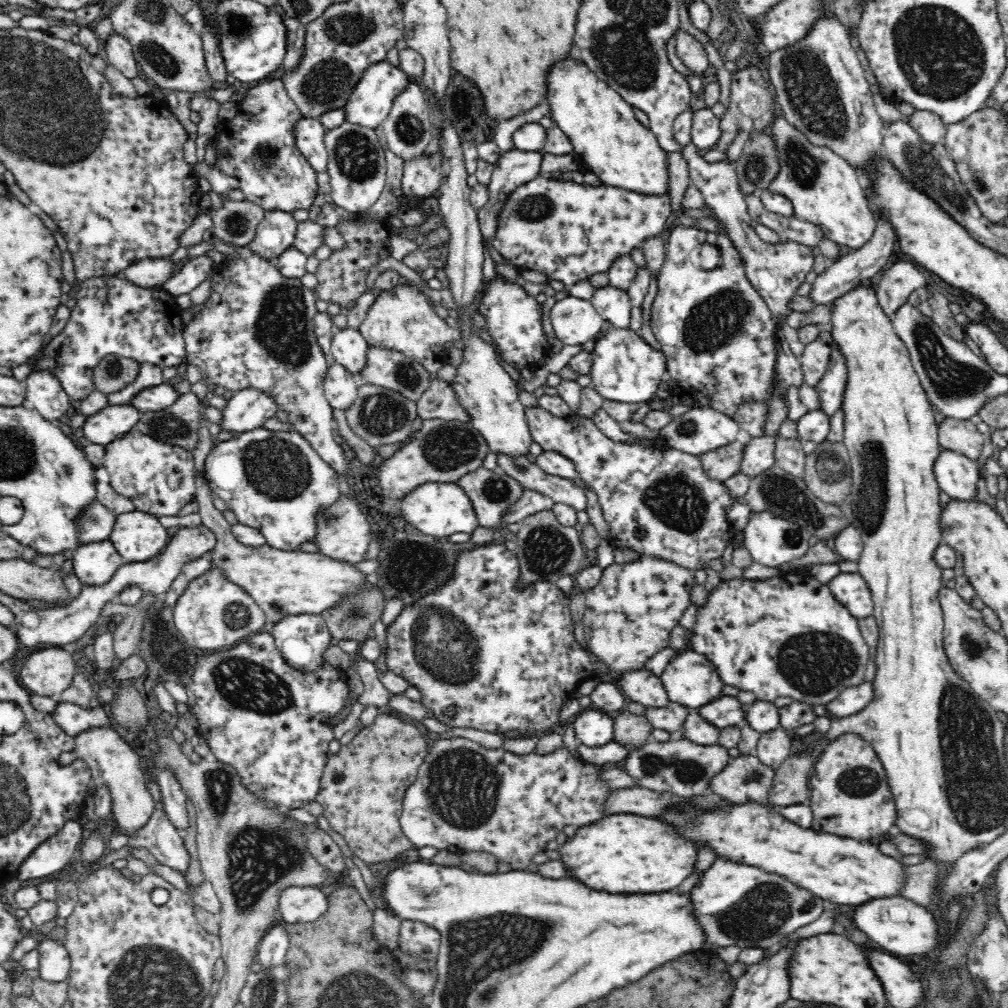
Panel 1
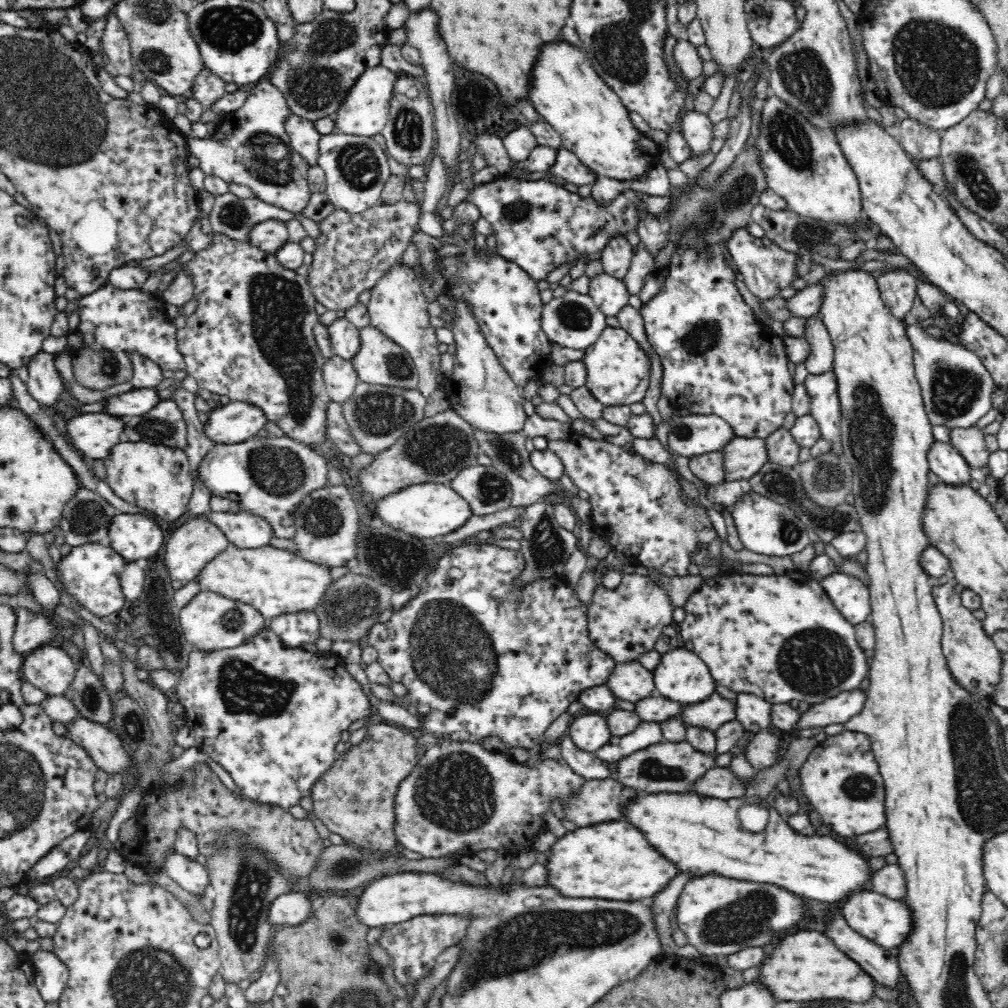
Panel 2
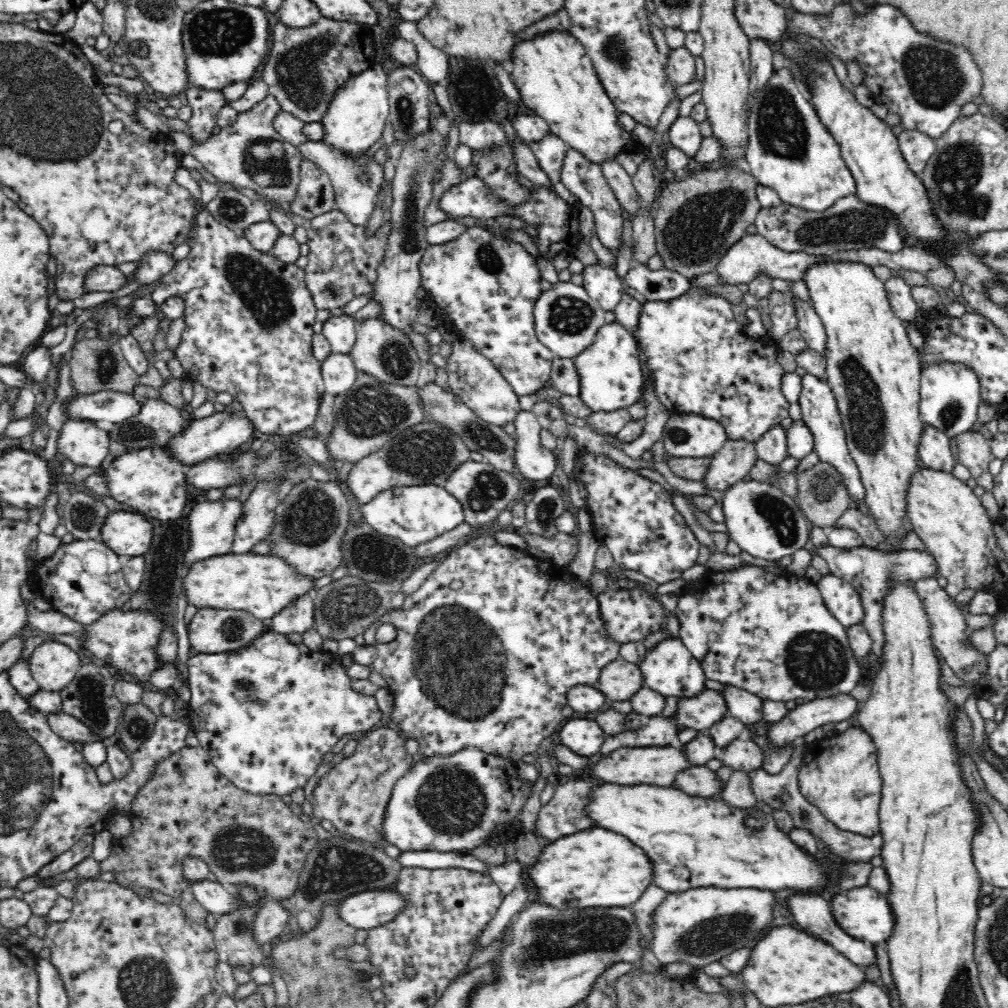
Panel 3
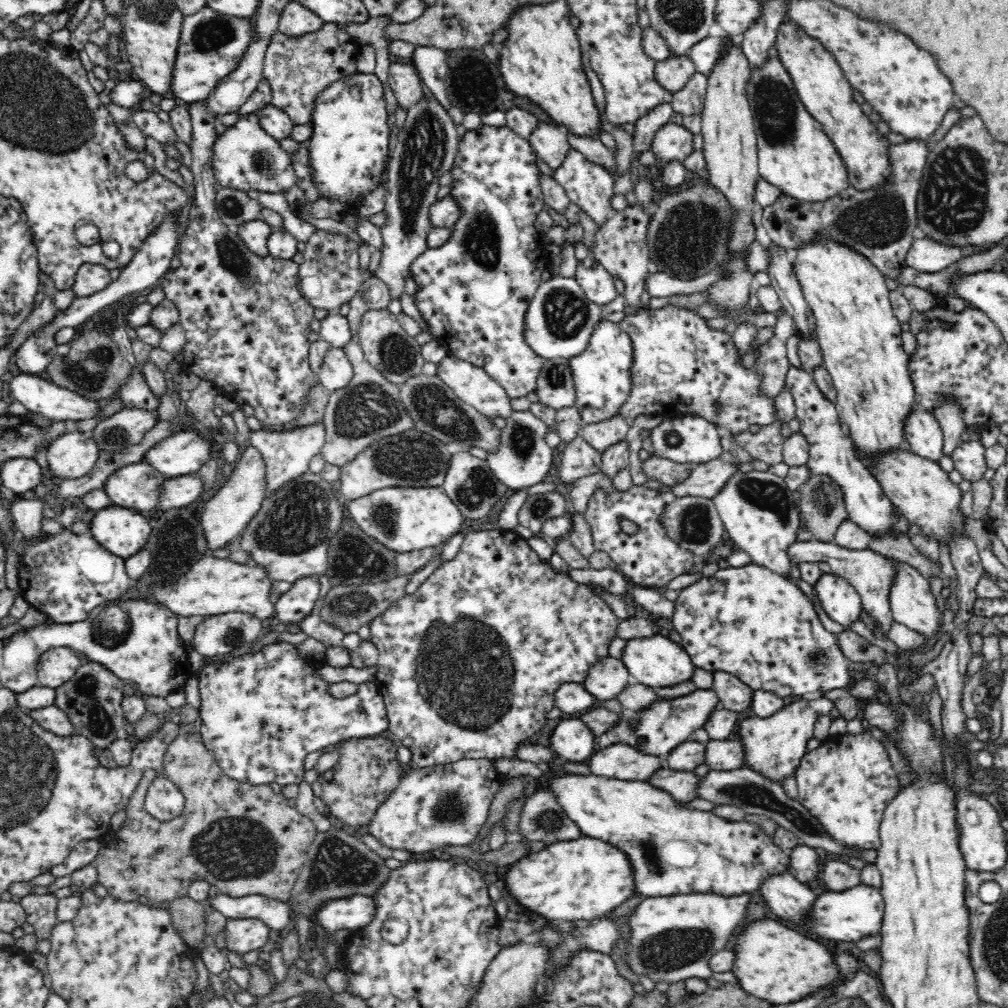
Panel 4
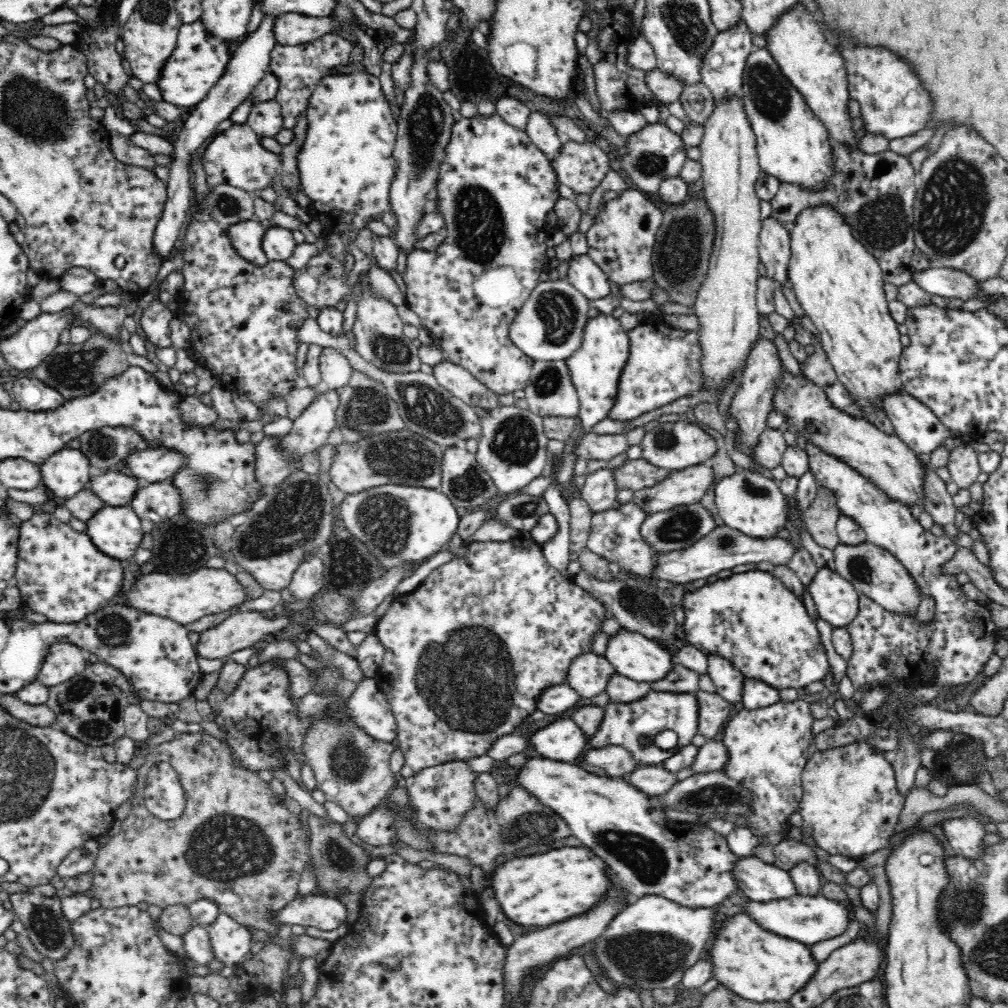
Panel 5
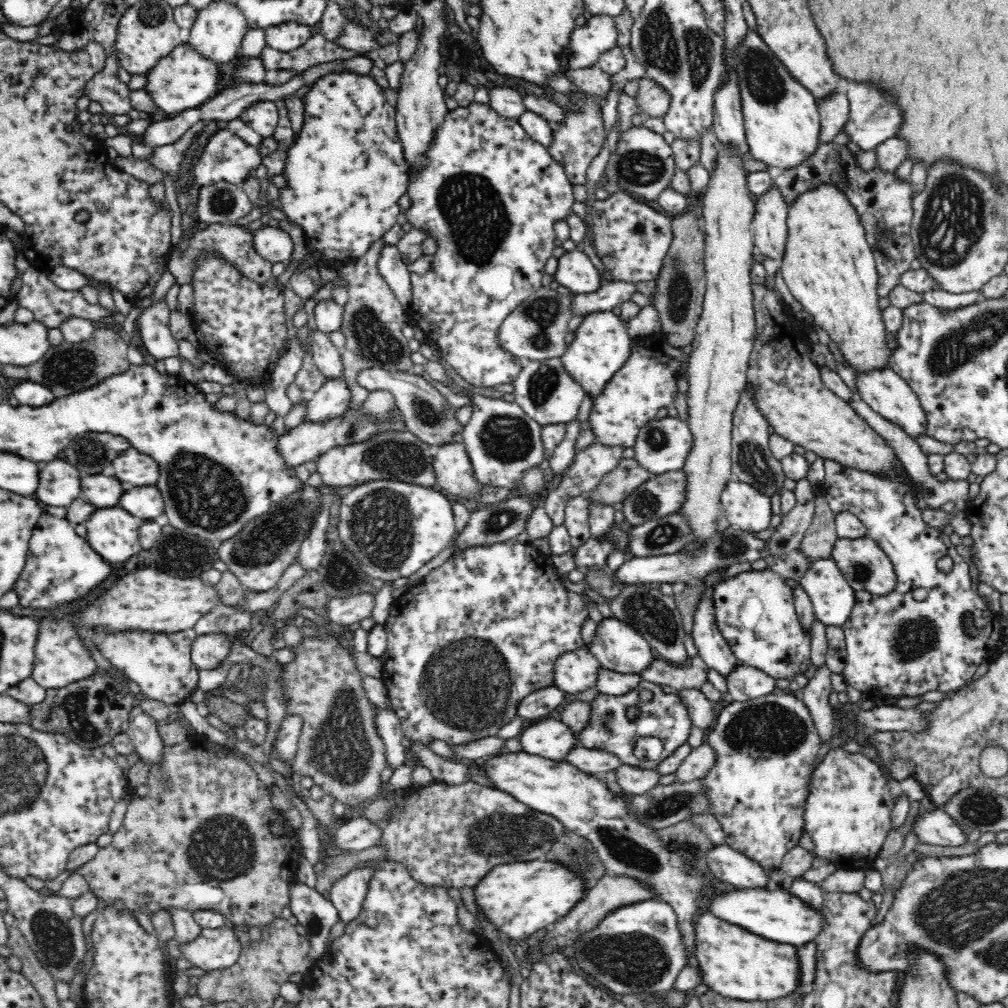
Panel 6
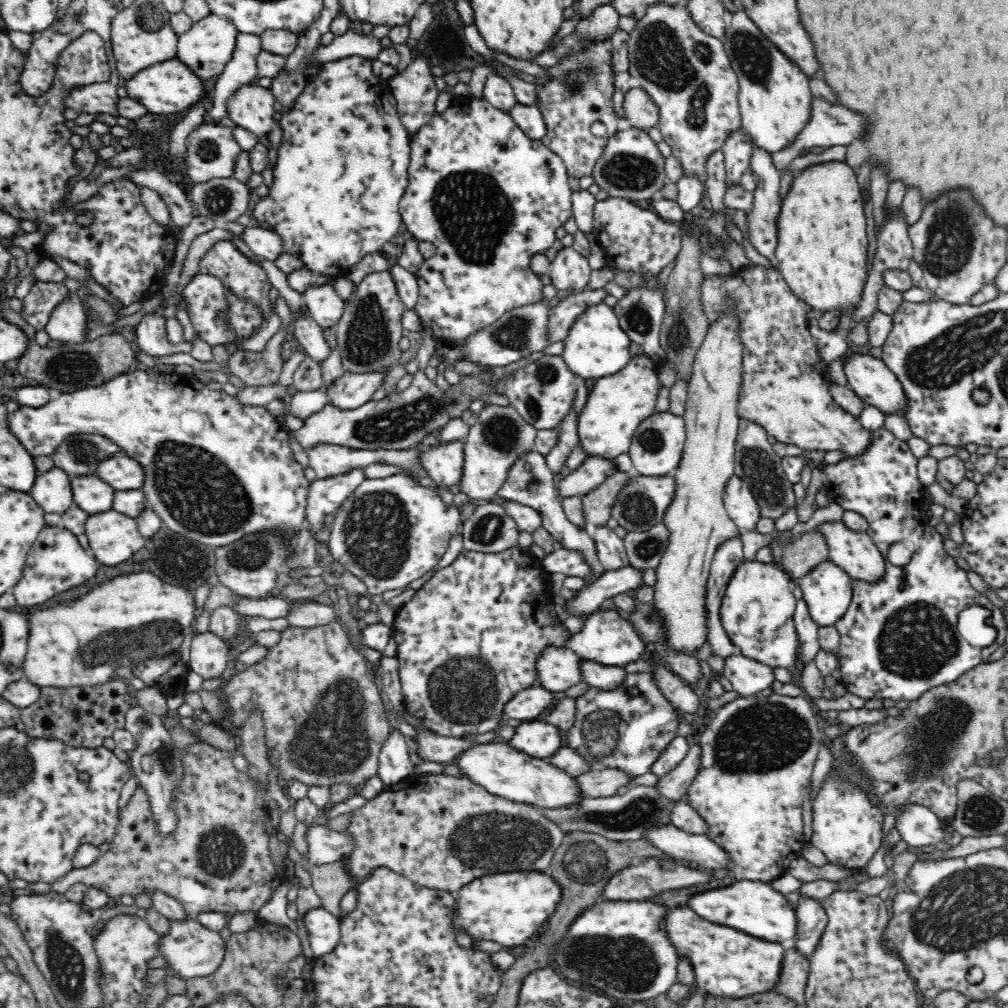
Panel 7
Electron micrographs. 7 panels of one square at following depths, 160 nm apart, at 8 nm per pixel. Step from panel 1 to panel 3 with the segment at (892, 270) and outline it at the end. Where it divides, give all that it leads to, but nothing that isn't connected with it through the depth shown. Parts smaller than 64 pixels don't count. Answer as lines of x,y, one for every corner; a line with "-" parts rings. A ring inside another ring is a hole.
891,277
884,281
887,297
893,313
900,320
911,322
919,309
912,295
912,287
902,277

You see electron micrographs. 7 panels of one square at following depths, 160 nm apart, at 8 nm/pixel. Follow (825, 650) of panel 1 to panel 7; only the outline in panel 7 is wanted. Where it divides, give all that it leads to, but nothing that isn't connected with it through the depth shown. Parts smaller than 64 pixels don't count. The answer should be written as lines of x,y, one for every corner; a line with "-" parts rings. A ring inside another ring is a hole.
758,561
736,568
721,603
720,620
742,656
774,668
794,668
800,663
800,639
793,616
797,606
793,584
783,570

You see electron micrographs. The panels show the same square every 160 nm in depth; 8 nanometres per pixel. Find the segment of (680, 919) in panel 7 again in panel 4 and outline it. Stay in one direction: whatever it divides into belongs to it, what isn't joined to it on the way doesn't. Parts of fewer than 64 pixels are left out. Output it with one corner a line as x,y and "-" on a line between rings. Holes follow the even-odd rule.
762,920
754,922
748,932
744,932
744,940
736,946
738,958
732,968
732,972
738,976
740,986
762,1000
773,1005
792,1004
798,1000
804,1000
808,996
814,996
826,988
833,990
845,983
844,975
840,971
840,965
834,958
833,947
828,944
810,940
802,936
800,932
778,924
776,920

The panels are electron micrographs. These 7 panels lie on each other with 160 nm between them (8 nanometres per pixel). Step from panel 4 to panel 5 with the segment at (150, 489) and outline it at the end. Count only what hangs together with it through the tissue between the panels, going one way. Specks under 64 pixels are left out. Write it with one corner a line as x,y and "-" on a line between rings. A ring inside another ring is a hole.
106,470
90,479
90,489
113,507
128,507
141,486
140,478
121,471

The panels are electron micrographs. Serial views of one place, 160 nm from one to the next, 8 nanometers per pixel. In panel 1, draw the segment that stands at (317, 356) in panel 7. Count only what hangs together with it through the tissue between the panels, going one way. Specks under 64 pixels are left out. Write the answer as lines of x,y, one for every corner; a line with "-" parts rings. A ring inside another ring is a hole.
336,362
328,367
323,387
333,409
345,411
354,404
358,394
358,386
354,382
354,377

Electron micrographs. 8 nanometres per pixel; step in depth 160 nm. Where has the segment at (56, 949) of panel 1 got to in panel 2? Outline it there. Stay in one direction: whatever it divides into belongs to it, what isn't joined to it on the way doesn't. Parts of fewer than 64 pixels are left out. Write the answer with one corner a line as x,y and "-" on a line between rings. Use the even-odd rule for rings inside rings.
39,949
30,957
35,985
41,997
48,1001
58,1001
69,979
68,965
54,952

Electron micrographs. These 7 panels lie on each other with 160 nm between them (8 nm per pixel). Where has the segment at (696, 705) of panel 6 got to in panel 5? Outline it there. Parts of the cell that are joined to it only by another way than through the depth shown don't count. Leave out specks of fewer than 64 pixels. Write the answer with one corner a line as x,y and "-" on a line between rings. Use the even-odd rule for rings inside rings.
698,690
694,693
700,701
700,712
698,712
698,732
707,739
722,734
730,714
732,714
732,703
726,702
718,693
704,692

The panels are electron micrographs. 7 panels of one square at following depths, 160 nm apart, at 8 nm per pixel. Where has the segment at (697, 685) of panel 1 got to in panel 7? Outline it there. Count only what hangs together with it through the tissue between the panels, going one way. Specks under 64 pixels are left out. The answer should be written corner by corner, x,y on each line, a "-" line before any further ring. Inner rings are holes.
618,610
596,611
583,620
582,629
568,640
567,648
572,648
580,657
603,665
604,667
619,667
626,669
639,662
646,652
644,639
637,630
625,619

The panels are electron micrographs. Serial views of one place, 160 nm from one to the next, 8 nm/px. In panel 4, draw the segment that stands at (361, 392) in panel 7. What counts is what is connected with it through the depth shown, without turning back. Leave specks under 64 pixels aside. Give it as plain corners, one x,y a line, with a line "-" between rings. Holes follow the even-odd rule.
322,422
281,430
250,429
248,444
260,451
264,461
265,487
263,491
265,498
268,498
272,492
276,492
278,488
282,488
282,484
286,484
286,482
290,482
293,478
306,473
310,460
321,452
324,441
325,434

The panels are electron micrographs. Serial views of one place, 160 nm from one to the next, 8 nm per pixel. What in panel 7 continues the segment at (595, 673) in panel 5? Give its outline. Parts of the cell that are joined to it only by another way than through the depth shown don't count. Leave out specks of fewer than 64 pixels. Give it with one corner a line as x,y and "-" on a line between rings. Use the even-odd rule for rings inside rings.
546,647
539,661
538,686
564,692
583,682
583,660
572,648

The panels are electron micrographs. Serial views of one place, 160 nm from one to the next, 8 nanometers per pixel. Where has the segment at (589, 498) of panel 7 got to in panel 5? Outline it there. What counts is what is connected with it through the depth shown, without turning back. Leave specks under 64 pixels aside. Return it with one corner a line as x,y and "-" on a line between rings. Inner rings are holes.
644,457
635,460
627,458
624,464
614,470
614,477
618,489
628,488
635,491
660,484
671,476
673,471
676,470
656,466

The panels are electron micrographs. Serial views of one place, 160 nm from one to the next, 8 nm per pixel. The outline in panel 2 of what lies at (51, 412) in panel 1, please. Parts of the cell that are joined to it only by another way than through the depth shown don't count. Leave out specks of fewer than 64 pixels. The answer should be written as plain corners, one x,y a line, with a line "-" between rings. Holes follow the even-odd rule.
45,351
37,354
27,364
29,377
27,390
42,408
56,409
64,392
64,381
54,365
54,354

